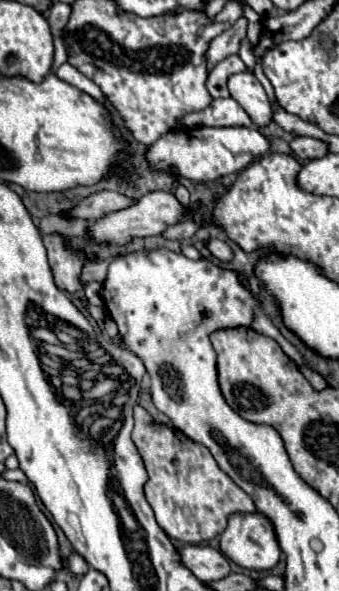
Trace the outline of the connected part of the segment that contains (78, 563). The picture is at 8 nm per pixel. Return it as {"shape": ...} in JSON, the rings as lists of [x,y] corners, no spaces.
{"shape":[[[71,552],[69,554],[69,558],[65,558],[63,560],[63,566],[69,570],[69,572],[73,572],[73,574],[87,574],[87,570],[89,570],[89,564],[77,554],[77,552]]]}

